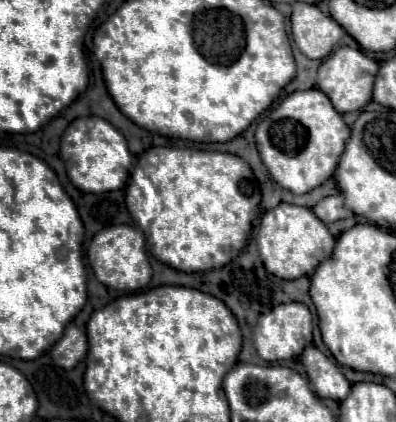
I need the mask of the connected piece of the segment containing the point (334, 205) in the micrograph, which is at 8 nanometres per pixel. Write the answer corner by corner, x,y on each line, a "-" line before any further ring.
330,195
330,197
324,197
320,199
316,205
314,205
314,215
318,215
318,219
322,219
324,223
332,223
332,221
338,221
338,219
346,219
350,217
350,209
346,207
342,195

